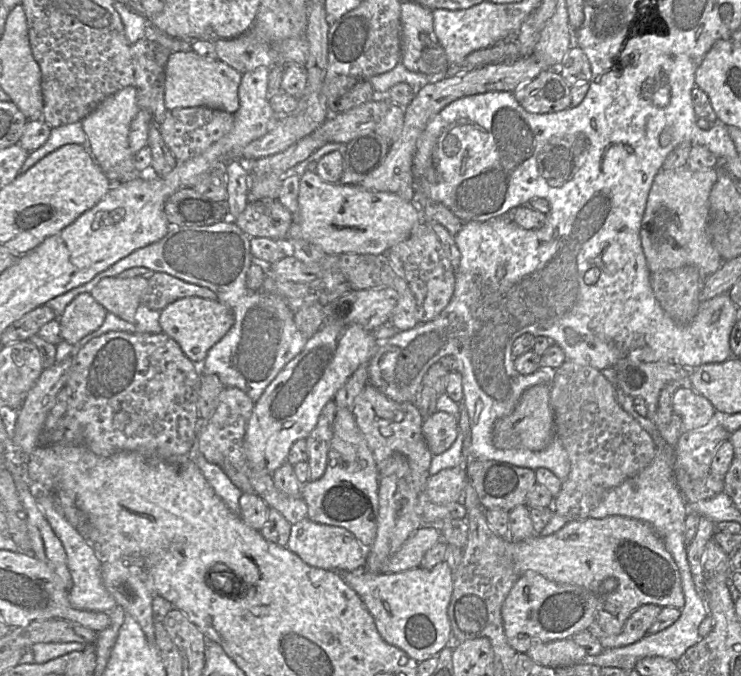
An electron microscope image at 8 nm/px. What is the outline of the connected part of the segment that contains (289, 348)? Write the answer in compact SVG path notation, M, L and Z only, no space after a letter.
M233 220L202 227L169 225L167 234L159 241L134 250L98 273L89 282L52 298L45 305L54 311L56 319L58 319L76 296L90 293L101 279L117 277L122 271L132 267L146 267L151 271L164 272L188 283L207 287L218 296L218 301L232 309L235 321L227 334L212 346L205 360L197 364L199 370L201 374L217 375L225 387L236 387L244 391L256 403L284 366L303 350L308 339L296 327L295 313L290 310L282 297L262 290L251 291L247 288L246 276L253 263L250 241L251 237L243 232Z

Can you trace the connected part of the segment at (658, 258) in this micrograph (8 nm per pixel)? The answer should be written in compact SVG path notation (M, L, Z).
M720 164L699 171L688 167L661 169L655 176L640 229L641 245L651 273L694 266L705 278L721 267L724 259L714 247L709 232L709 196L718 179L719 168Z

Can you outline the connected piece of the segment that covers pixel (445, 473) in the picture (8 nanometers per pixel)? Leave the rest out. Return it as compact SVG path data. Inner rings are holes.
M454 467L439 471L430 476L426 484L426 493L431 502L447 504L462 501L466 487L466 472Z

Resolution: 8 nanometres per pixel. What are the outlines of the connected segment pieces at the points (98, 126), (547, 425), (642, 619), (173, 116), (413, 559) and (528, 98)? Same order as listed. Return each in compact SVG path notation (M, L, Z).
M127 86L105 98L80 122L87 135L87 149L112 183L121 183L140 177L135 166L135 155L129 147L129 131L132 119L139 111L136 88Z
M539 384L528 388L521 396L514 411L495 421L492 429L492 443L502 450L525 448L542 451L555 435L553 411L550 405L550 385Z
M645 604L636 609L626 620L618 635L608 635L595 620L587 631L599 640L604 649L619 648L633 644L642 639L659 615L661 607Z
M203 106L174 108L166 111L159 129L162 138L178 162L192 159L215 142L227 135L233 128L235 115L224 110Z
M423 525L384 564L381 573L395 573L419 567L424 554L442 540L438 525Z
M555 69L543 70L512 93L530 113L553 113L571 107L571 86Z

